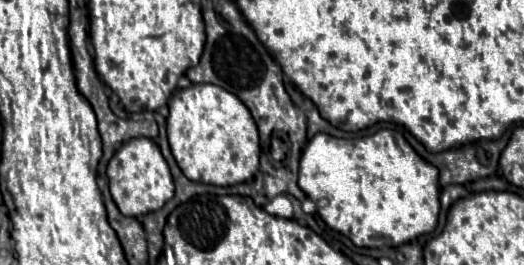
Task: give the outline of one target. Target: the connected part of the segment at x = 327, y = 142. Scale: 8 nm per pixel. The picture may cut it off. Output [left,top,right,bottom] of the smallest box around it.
[299,130,439,248]

